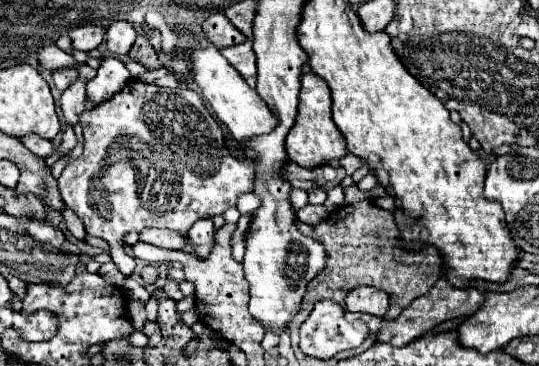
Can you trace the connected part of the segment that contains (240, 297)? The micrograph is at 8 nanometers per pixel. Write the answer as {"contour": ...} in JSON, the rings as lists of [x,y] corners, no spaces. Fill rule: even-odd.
{"contour":[[[224,225],[216,231],[216,245],[206,259],[196,259],[190,253],[182,251],[164,251],[158,247],[152,247],[148,243],[136,243],[132,245],[132,255],[136,259],[142,259],[152,264],[161,264],[166,261],[180,261],[184,265],[186,279],[196,287],[194,299],[196,299],[196,311],[200,315],[200,321],[208,325],[212,331],[216,331],[222,339],[228,343],[240,347],[240,349],[262,349],[262,337],[264,327],[260,327],[252,315],[248,313],[248,281],[244,279],[244,269],[240,263],[232,259],[230,253],[230,239],[236,225]]]}

